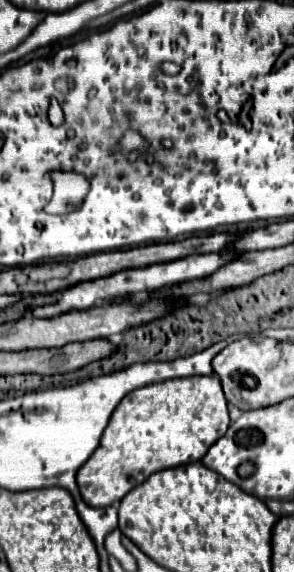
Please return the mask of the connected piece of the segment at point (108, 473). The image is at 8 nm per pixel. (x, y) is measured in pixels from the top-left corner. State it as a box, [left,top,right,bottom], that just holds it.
[76,376,230,506]

